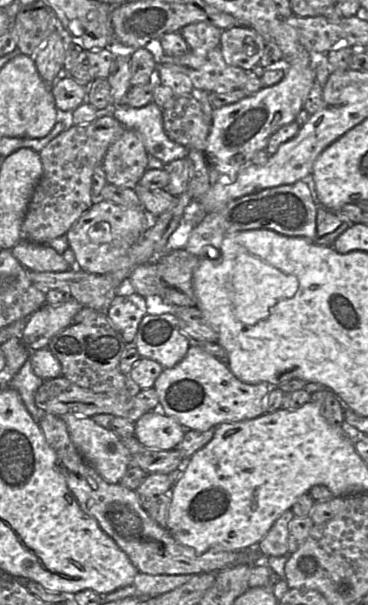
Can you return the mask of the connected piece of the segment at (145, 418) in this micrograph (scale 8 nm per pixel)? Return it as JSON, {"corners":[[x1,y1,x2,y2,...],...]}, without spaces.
{"corners":[[160,410,149,411,135,422,134,436,150,449,174,450,184,434,183,426]]}

